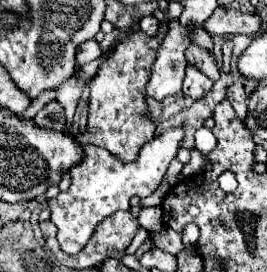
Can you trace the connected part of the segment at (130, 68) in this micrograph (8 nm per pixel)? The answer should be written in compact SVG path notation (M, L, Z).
M165 22L159 24L159 32L155 36L147 36L143 30L133 32L123 42L119 42L115 50L107 56L107 60L99 66L95 78L91 80L87 128L73 134L79 144L99 146L123 164L131 164L137 160L141 146L157 136L157 126L151 120L145 86L151 78L151 68L155 64L159 44L163 44L165 34Z

